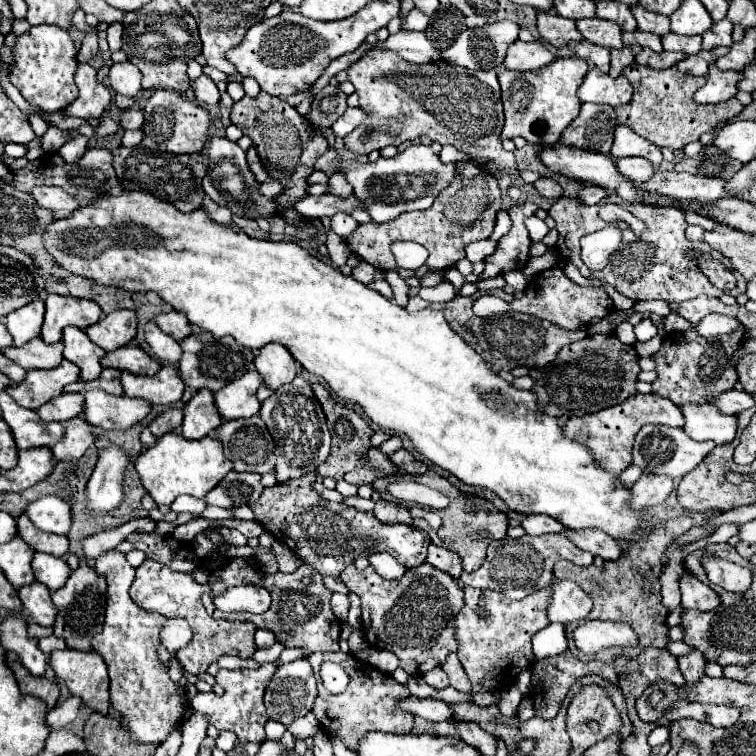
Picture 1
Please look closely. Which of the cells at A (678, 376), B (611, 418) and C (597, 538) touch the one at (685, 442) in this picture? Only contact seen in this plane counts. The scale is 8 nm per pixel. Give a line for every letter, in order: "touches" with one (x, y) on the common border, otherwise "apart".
A: apart
B: touches (643, 426)
C: apart

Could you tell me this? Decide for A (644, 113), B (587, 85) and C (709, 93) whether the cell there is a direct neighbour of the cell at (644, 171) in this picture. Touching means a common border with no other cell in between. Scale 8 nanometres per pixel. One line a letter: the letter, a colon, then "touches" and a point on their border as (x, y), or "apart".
A: apart
B: apart
C: apart

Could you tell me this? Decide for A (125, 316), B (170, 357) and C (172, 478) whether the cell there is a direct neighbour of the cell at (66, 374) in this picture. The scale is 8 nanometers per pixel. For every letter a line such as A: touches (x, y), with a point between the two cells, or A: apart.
A: apart
B: apart
C: apart

